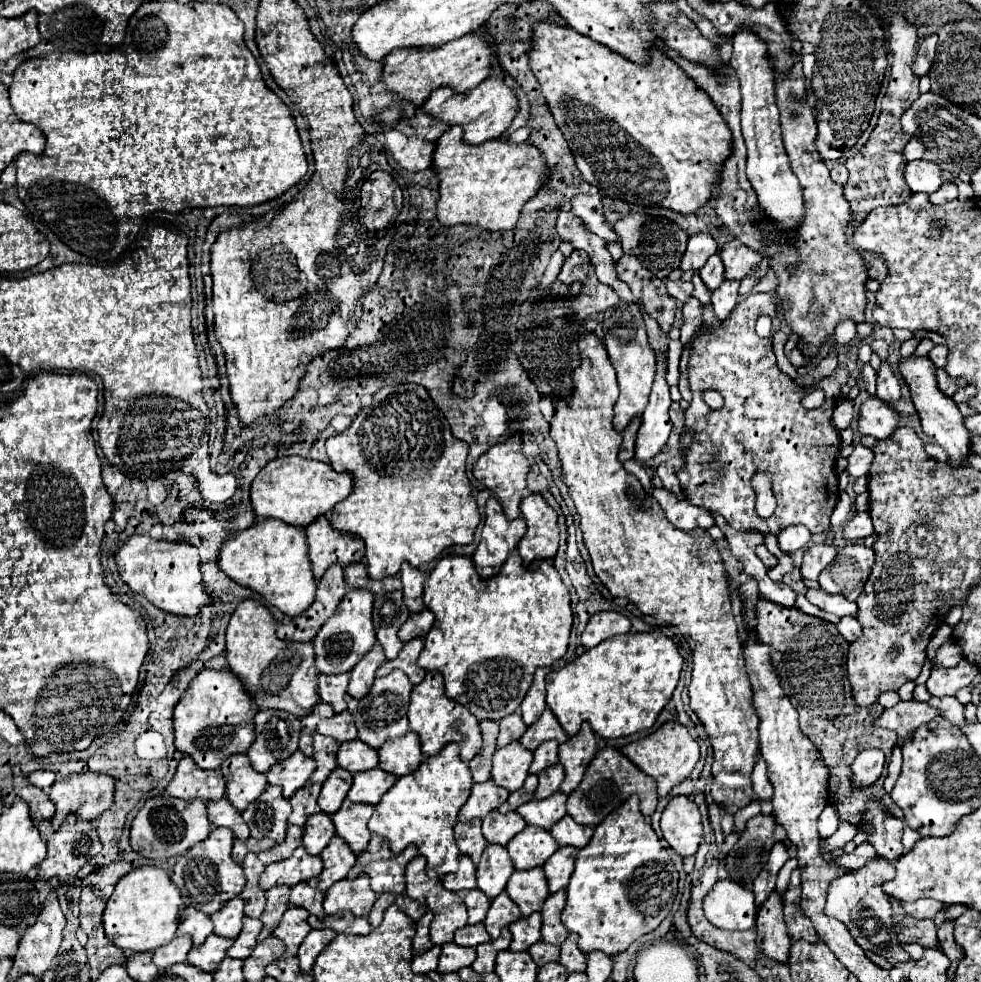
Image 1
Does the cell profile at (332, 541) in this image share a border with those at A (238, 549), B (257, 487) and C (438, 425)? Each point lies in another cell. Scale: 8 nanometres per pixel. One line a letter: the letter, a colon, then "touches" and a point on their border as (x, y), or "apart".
A: touches (308, 555)
B: touches (314, 520)
C: touches (349, 533)

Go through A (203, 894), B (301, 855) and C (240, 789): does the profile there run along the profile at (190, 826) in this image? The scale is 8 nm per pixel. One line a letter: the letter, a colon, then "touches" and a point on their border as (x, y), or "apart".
A: touches (195, 844)
B: apart
C: apart

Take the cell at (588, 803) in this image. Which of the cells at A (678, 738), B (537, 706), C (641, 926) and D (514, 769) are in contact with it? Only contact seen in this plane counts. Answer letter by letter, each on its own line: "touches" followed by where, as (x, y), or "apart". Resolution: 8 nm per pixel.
A: touches (641, 771)
B: apart
C: touches (622, 803)
D: apart

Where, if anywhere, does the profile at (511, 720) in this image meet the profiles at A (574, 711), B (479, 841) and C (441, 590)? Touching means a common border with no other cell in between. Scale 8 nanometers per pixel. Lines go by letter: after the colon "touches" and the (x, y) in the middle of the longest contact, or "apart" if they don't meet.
A: apart
B: apart
C: touches (508, 714)

